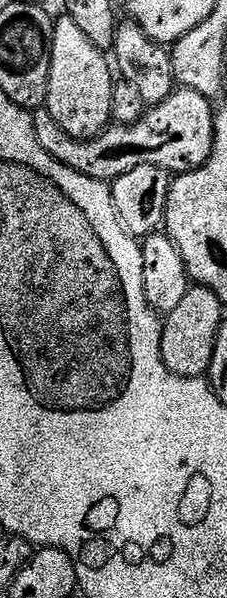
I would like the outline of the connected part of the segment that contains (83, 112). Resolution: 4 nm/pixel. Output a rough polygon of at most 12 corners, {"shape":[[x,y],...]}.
{"shape":[[73,19],[53,24],[45,106],[71,138],[110,126],[115,71]]}

